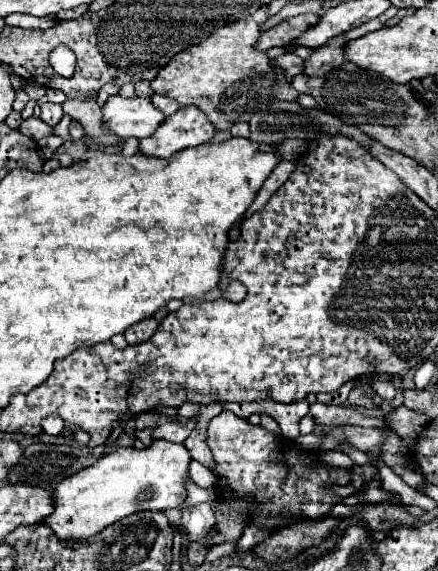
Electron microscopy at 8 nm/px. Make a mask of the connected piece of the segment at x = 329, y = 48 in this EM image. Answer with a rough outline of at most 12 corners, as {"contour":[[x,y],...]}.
{"contour":[[338,35],[306,59],[306,75],[324,75],[344,63]]}

